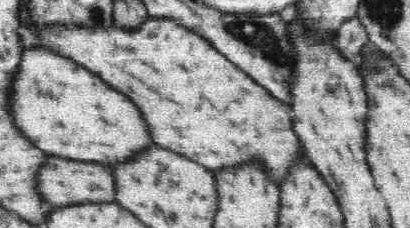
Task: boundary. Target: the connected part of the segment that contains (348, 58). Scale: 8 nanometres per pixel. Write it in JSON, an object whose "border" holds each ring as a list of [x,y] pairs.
{"border":[[[353,17],[351,21],[341,25],[337,53],[343,62],[353,62],[358,66],[361,63],[359,55],[362,48],[370,42],[367,28],[358,17]]]}

